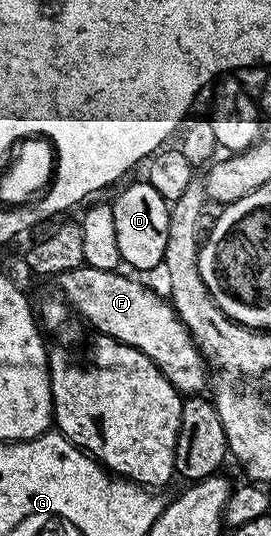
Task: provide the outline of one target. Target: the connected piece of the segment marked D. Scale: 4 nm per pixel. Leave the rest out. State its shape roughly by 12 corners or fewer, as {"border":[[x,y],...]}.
{"border":[[146,181],[110,200],[117,249],[132,272],[169,245],[165,197]]}

